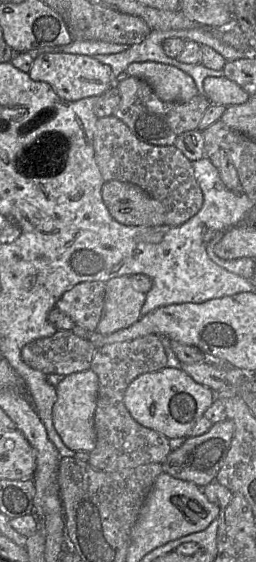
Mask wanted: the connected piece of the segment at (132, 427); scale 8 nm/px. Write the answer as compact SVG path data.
M145 335L130 341L106 344L99 347L90 370L99 380L97 404L94 415L96 446L89 453L88 463L95 469L116 472L147 463L163 463L171 452L169 439L133 419L124 404L124 395L130 383L144 373L166 367L167 357L159 337Z

